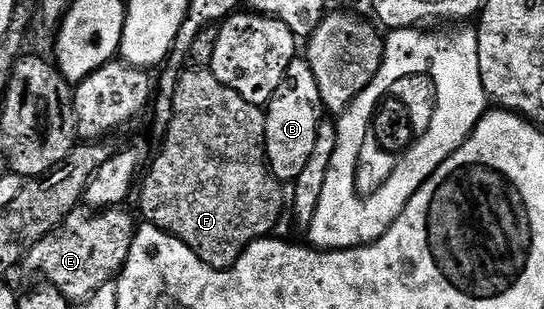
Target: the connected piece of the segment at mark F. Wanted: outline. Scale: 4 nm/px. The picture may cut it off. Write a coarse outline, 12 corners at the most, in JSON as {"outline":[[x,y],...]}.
{"outline":[[182,70],[146,224],[216,271],[272,236],[287,191],[265,112]]}

